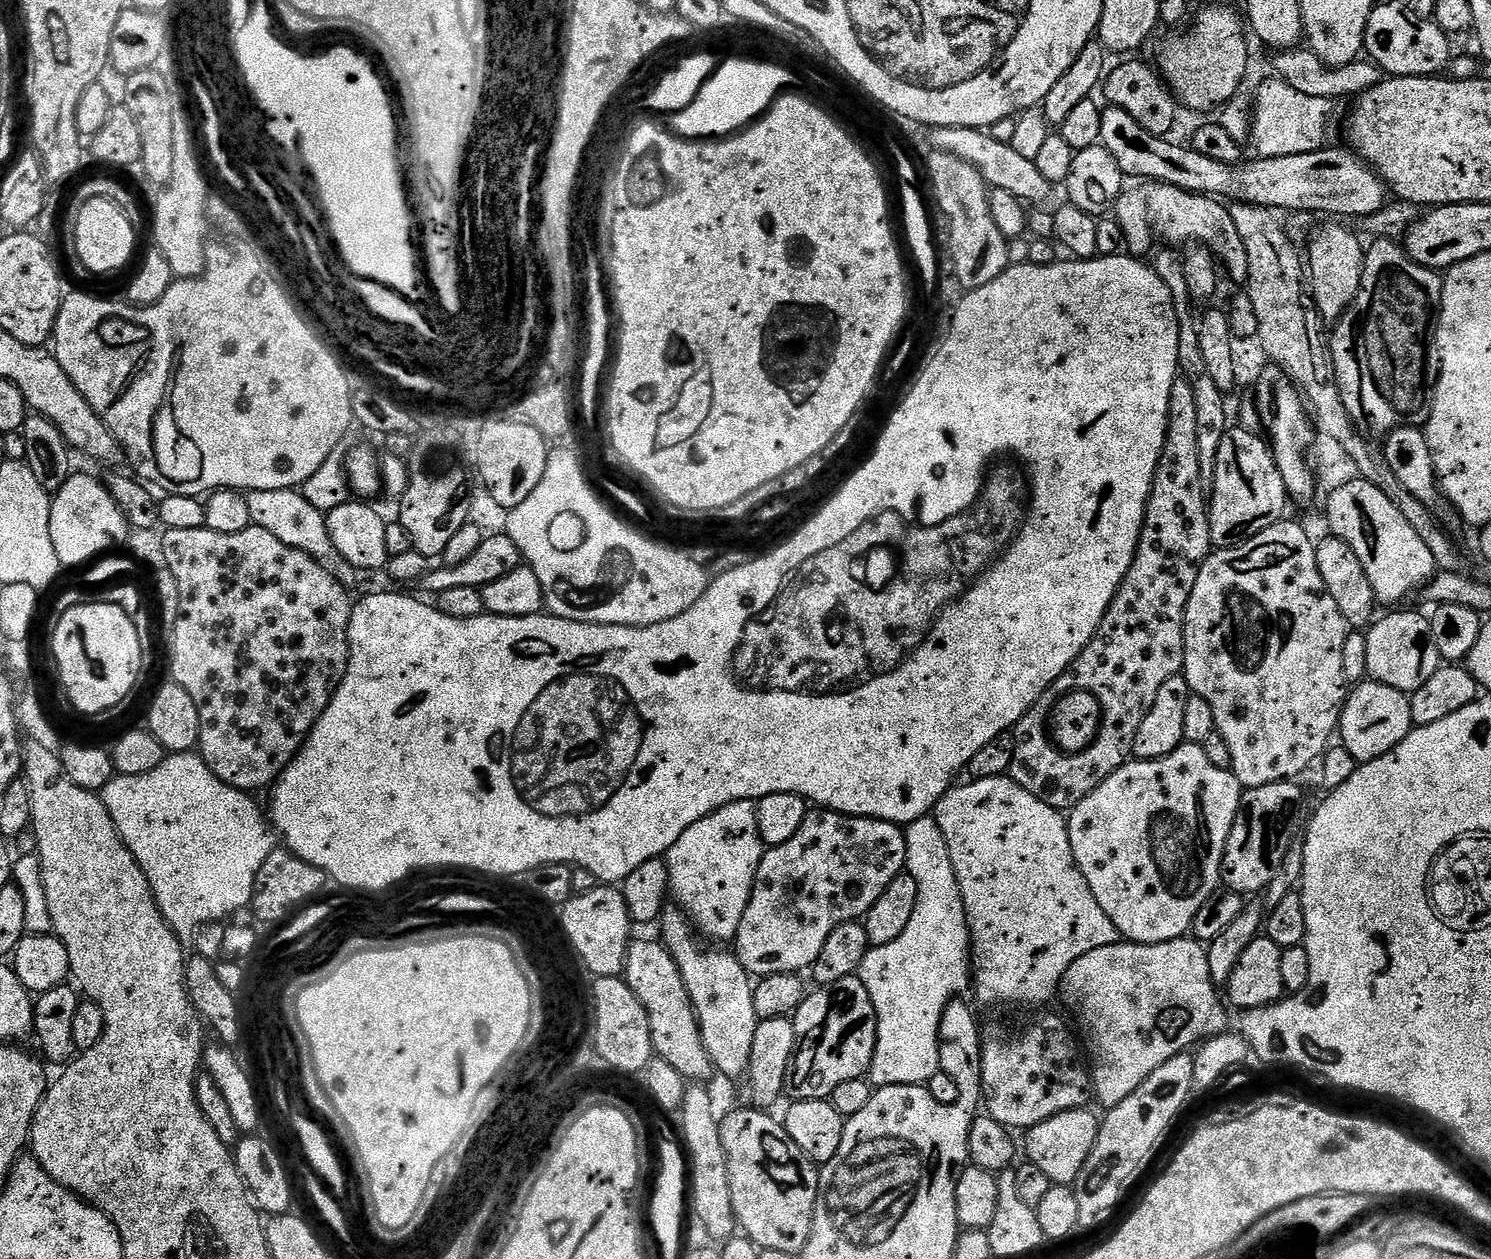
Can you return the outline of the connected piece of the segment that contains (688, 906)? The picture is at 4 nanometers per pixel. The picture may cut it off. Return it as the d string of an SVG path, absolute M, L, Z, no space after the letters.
M750 800L714 810L714 814L702 818L702 822L694 822L694 826L670 846L666 859L672 883L671 895L701 937L709 936L704 938L712 942L735 941L765 851L760 819L755 803Z

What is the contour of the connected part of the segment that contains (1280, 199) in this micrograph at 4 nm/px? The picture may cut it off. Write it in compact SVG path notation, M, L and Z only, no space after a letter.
M1119 110L1104 112L1104 127L1111 132L1112 127L1116 127L1112 132L1112 141L1107 141L1106 147L1110 154L1114 154L1118 170L1122 170L1128 178L1137 176L1135 179L1140 182L1169 184L1201 196L1257 204L1281 213L1325 212L1328 218L1369 216L1382 210L1390 196L1379 172L1347 147L1325 146L1310 154L1290 154L1286 158L1269 160L1256 158L1253 164L1223 164L1214 162L1214 158L1197 152L1191 146L1183 148L1180 144L1171 144L1171 139L1150 134L1150 130L1142 130L1142 126L1138 126L1130 114Z

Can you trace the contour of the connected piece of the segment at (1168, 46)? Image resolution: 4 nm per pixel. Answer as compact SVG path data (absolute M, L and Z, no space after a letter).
M1212 4L1197 14L1188 36L1172 36L1165 42L1158 71L1183 107L1192 112L1219 109L1241 91L1240 83L1248 72L1248 40L1245 17L1224 4Z

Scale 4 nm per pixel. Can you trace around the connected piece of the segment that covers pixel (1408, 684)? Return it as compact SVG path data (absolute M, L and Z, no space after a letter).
M1392 610L1389 616L1381 615L1367 629L1366 632L1366 664L1368 666L1369 677L1377 680L1380 684L1394 686L1394 690L1411 694L1419 690L1434 678L1434 674L1442 667L1442 661L1438 654L1438 646L1434 646L1434 634L1432 633L1432 622L1427 615L1420 612L1400 612L1404 610Z

